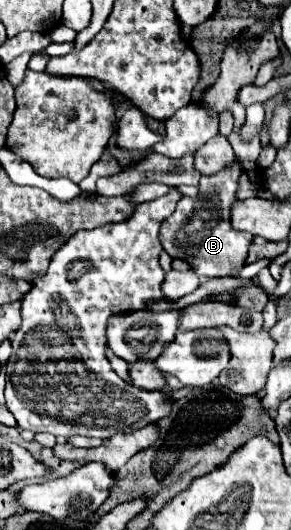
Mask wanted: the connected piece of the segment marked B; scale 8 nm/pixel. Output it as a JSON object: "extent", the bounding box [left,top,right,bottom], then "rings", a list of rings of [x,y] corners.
{"extent":[159,157,253,277],"rings":[[[239,157],[235,163],[211,177],[201,177],[201,195],[181,197],[173,215],[163,221],[159,241],[163,251],[173,259],[185,259],[201,277],[233,277],[247,259],[253,235],[231,227],[231,207],[237,201],[237,181],[243,173]]]}

